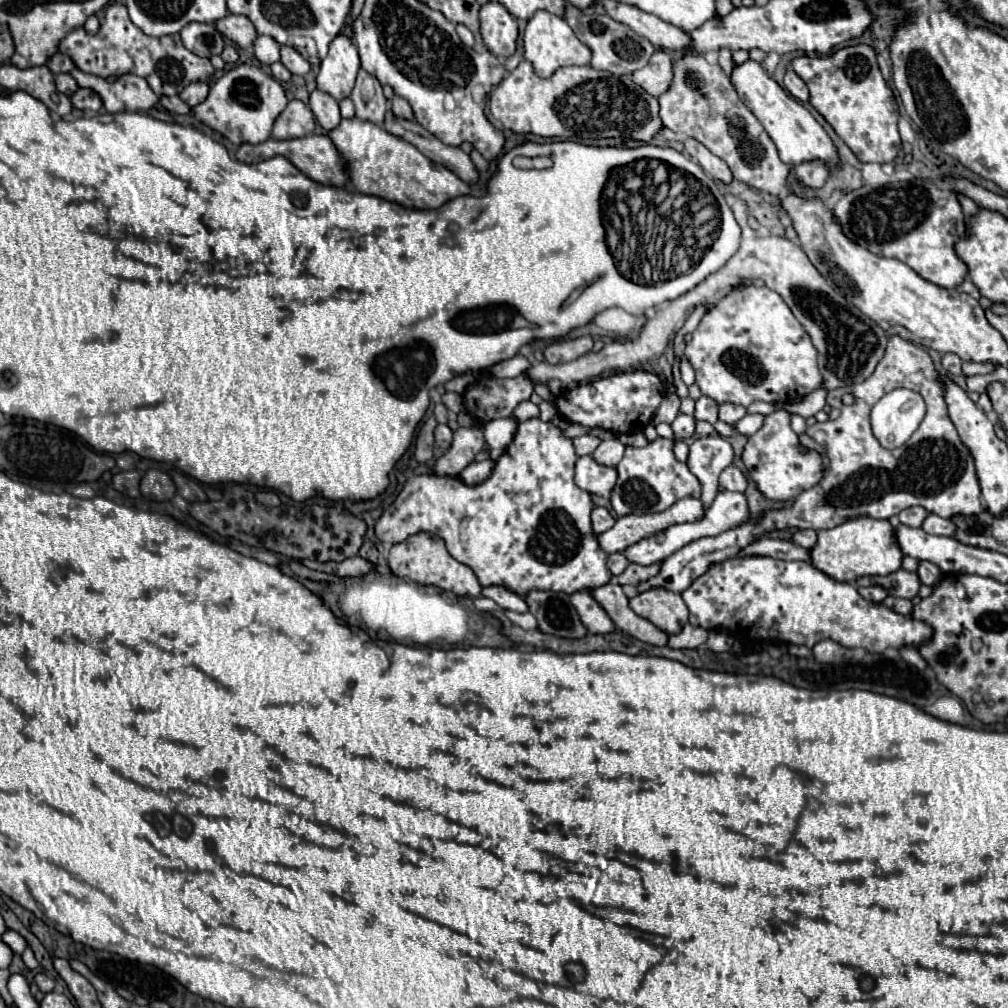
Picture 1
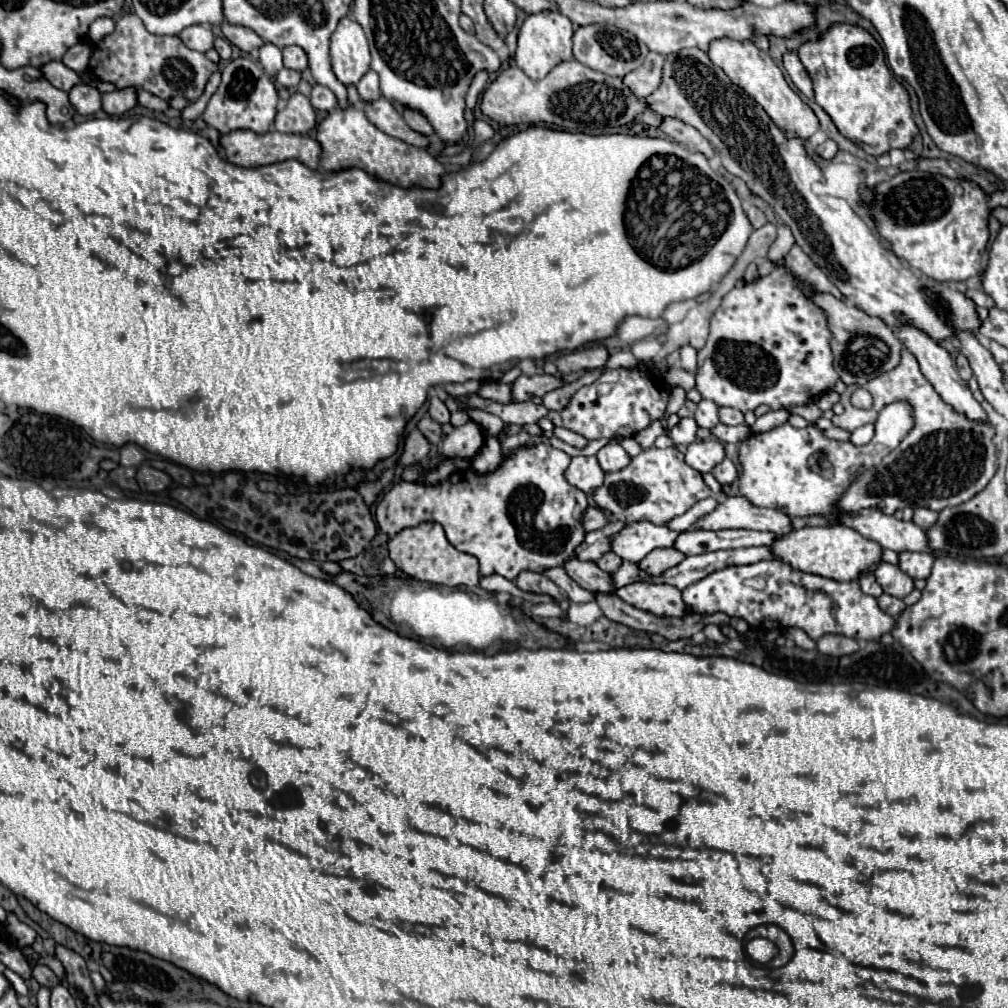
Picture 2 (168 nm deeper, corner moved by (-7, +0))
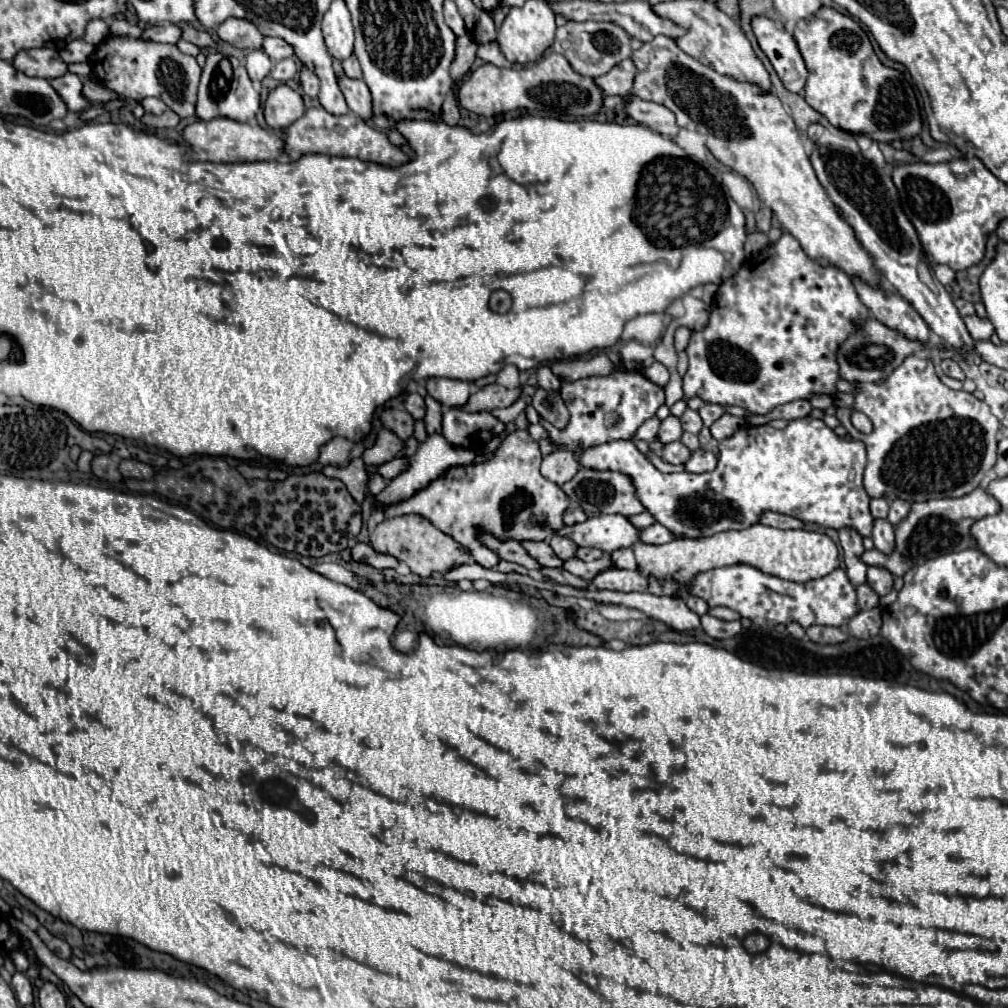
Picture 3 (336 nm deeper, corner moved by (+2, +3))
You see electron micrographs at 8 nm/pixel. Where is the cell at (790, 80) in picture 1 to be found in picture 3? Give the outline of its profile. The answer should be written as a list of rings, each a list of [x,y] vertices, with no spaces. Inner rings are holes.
[[[755,17],[751,25],[759,41],[759,47],[769,57],[785,89],[799,93],[807,81],[807,67],[803,63],[795,39],[783,27],[777,27],[767,17]]]

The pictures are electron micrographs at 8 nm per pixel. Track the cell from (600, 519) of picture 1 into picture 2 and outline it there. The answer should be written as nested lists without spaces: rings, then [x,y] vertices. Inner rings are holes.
[[[590,506],[586,512],[584,512],[584,518],[582,518],[582,526],[586,532],[592,532],[592,530],[598,530],[598,528],[604,528],[608,524],[608,520],[604,518],[602,510],[596,508],[596,506]]]

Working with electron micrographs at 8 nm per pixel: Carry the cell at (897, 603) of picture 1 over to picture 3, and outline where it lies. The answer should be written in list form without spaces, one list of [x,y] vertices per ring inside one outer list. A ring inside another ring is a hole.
[[[859,585],[857,587],[857,599],[859,599],[859,607],[863,611],[879,607],[879,595],[869,585]]]

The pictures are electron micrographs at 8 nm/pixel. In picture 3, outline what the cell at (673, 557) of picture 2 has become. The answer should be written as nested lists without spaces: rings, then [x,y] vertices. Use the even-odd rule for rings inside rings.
[[[755,523],[749,529],[725,531],[703,539],[677,539],[671,541],[669,545],[647,545],[643,541],[637,541],[637,545],[633,545],[633,551],[639,573],[643,573],[645,577],[655,575],[659,579],[671,579],[671,577],[679,579],[681,591],[677,595],[683,599],[687,597],[685,589],[689,587],[693,573],[709,571],[715,567],[747,563],[763,573],[795,583],[805,583],[811,579],[825,577],[839,567],[839,549],[829,535],[807,529],[783,531],[777,527],[765,527],[761,523]]]

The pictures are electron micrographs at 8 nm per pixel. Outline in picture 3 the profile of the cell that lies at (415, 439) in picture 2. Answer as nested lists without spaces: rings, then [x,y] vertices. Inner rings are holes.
[[[381,429],[375,445],[363,453],[363,461],[367,465],[383,465],[395,459],[401,449],[403,449],[403,439],[399,439],[391,429]]]

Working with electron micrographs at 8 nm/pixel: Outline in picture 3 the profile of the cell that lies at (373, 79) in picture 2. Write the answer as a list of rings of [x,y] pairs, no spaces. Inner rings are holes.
[[[357,57],[345,59],[345,61],[343,61],[343,69],[345,69],[345,75],[347,75],[349,79],[363,79],[363,71],[361,71],[361,67],[359,67]]]

